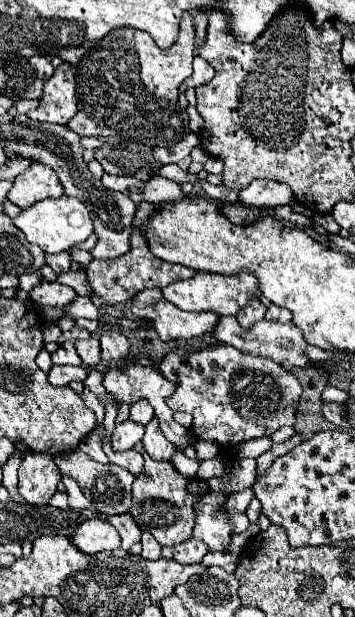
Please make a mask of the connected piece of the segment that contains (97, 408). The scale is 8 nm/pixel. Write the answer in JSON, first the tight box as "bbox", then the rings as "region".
{"bbox":[82,385,105,428],"region":[[[85,385],[82,399],[84,400],[86,406],[95,413],[98,421],[98,427],[102,428],[102,421],[105,417],[105,410],[102,402]]]}

